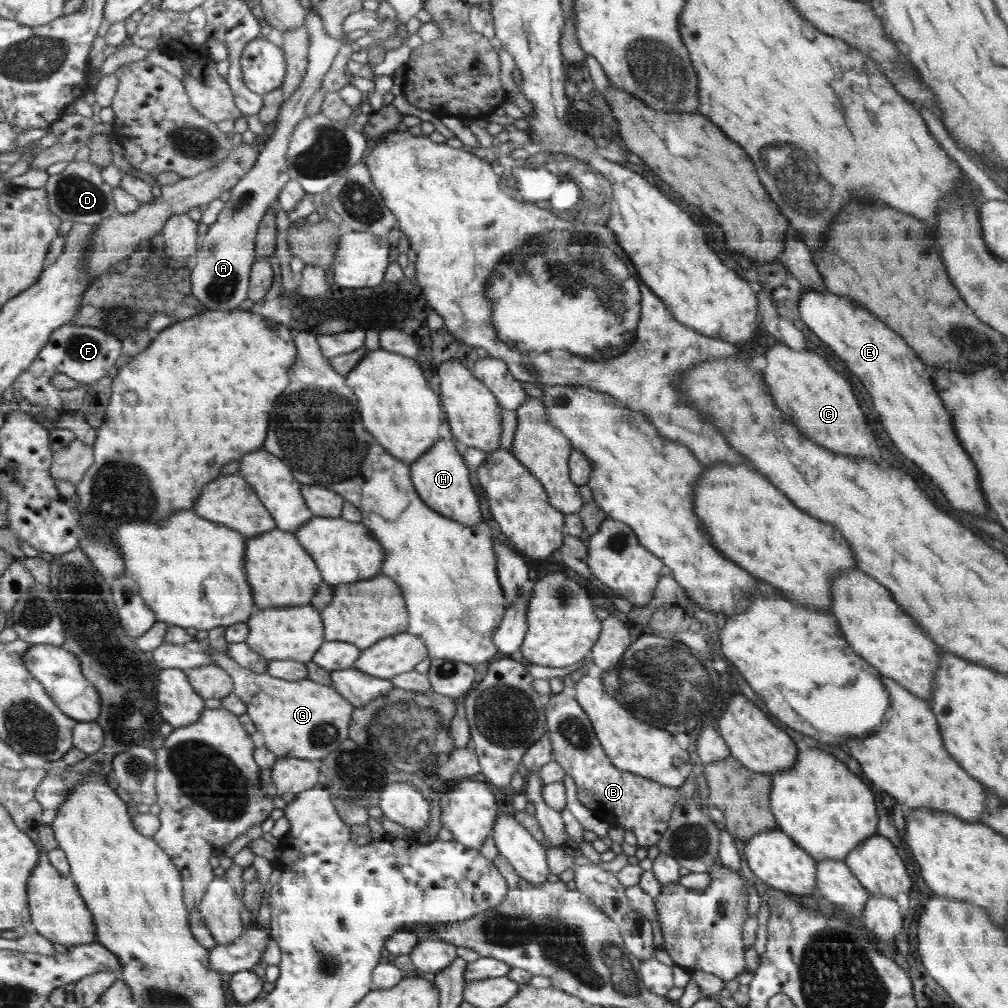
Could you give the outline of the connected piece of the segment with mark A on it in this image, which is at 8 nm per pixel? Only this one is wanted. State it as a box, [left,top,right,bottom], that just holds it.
[193,9,341,311]

